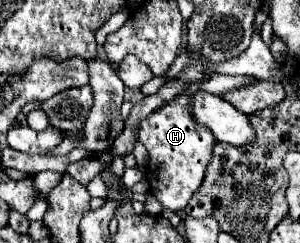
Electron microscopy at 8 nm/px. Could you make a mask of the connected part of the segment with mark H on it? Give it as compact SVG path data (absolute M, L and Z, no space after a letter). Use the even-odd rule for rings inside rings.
M215 74L203 82L189 84L183 90L183 94L179 94L173 102L163 104L159 112L153 112L151 116L147 116L147 120L143 120L143 124L139 124L137 136L149 152L147 182L151 186L153 196L161 202L163 208L179 212L187 206L187 202L203 182L207 164L211 162L213 146L217 144L215 136L211 136L211 132L207 132L203 124L195 124L195 120L191 120L191 96L195 96L195 92L211 92L211 94L223 96L229 90L247 88L247 86L253 86L255 82L257 82L255 76Z

